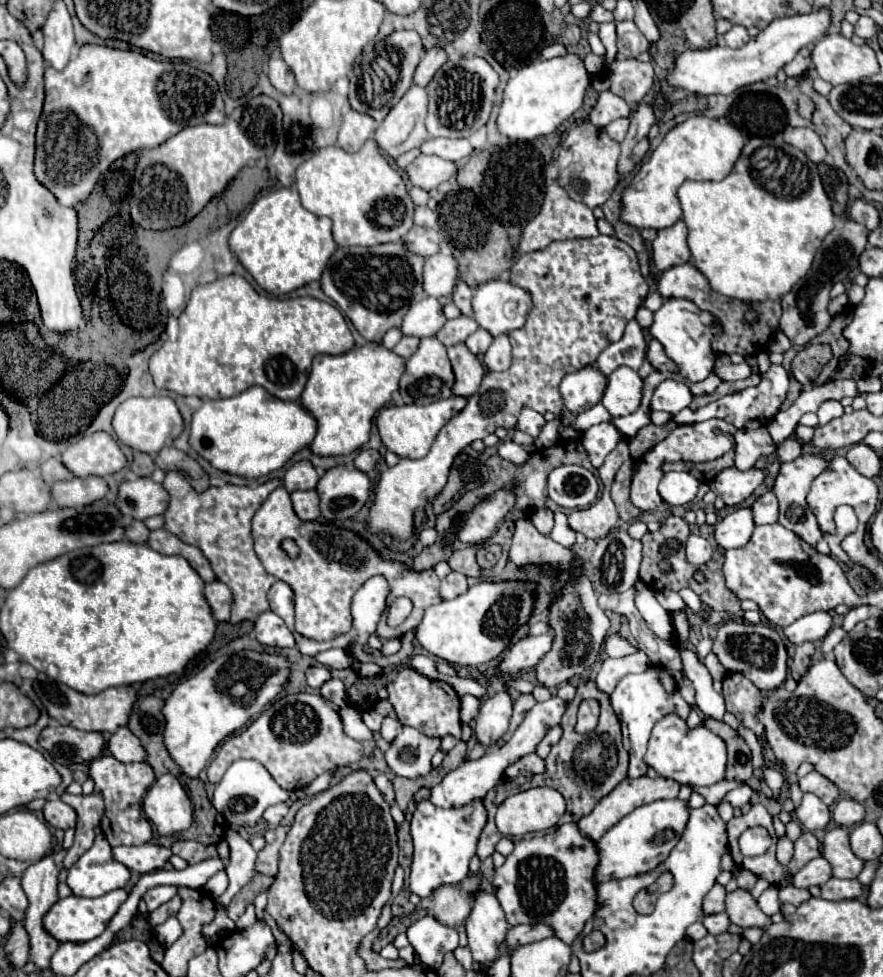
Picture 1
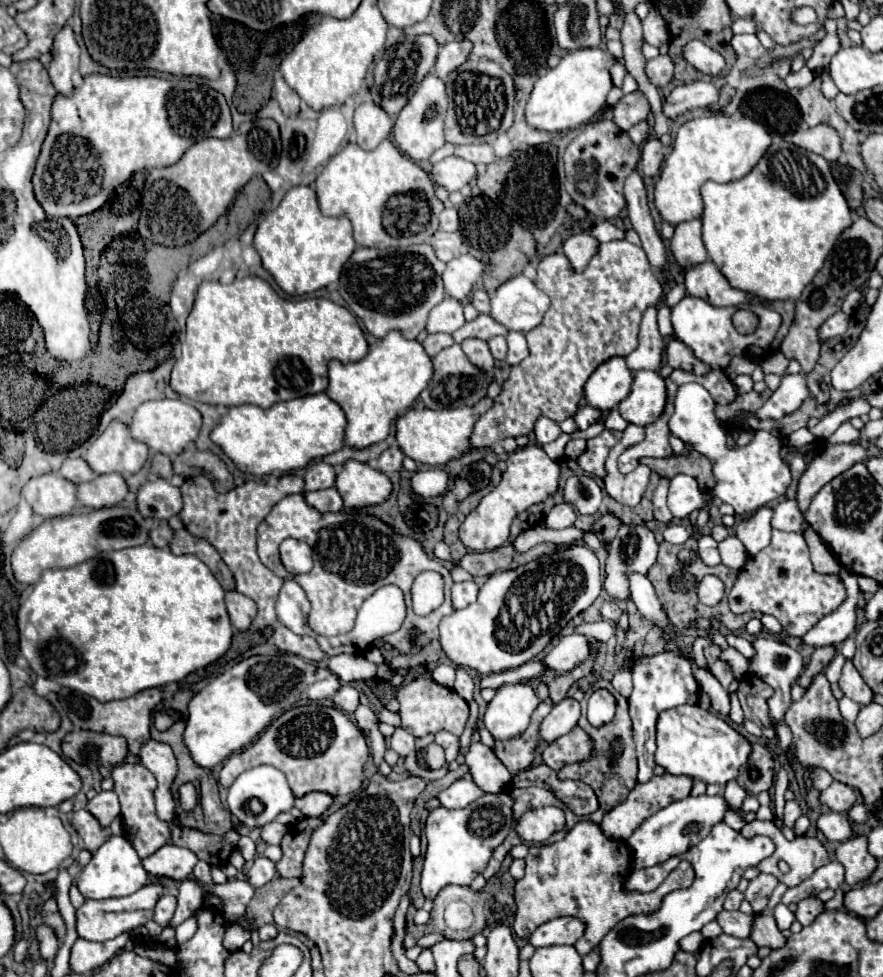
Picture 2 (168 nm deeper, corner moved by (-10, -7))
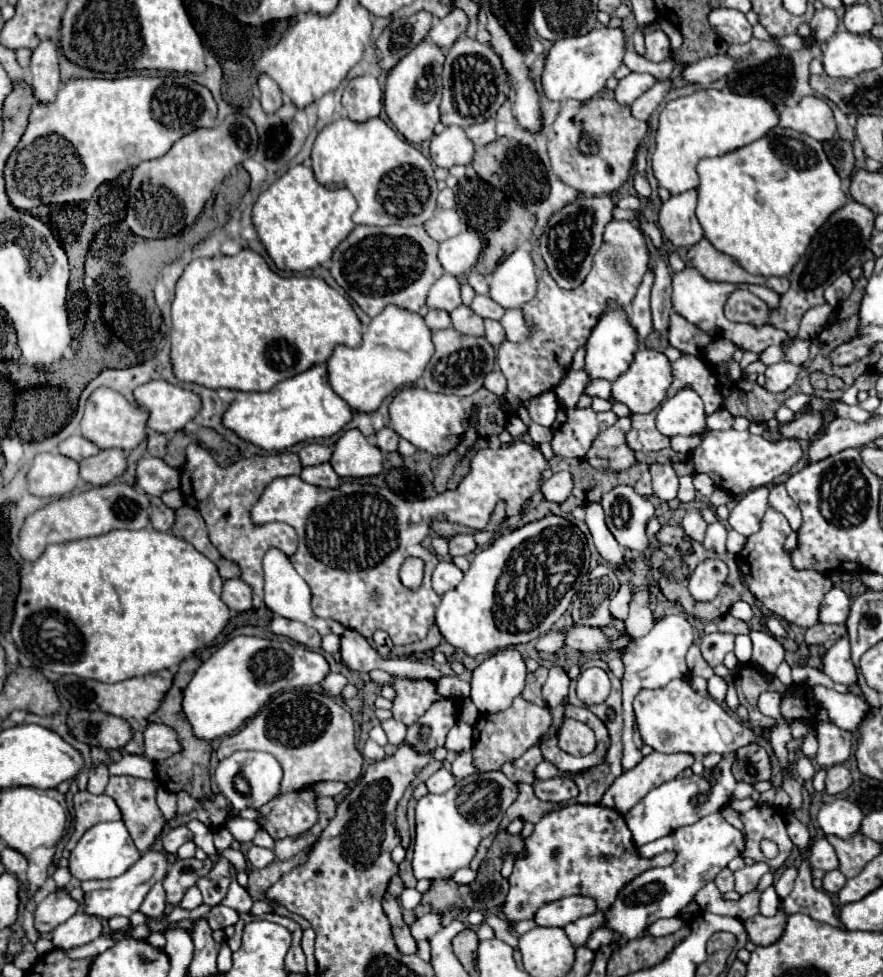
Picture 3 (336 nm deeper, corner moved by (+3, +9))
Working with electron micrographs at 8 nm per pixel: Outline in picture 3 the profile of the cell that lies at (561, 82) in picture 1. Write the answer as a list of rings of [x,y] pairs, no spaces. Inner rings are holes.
[[[595,28],[585,36],[557,40],[545,56],[541,72],[541,90],[549,100],[589,100],[605,88],[605,80],[621,66],[625,54],[625,36],[621,28]]]

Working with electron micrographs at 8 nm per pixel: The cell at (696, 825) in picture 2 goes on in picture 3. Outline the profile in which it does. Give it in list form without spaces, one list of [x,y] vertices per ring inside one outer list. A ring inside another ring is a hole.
[[[729,754],[727,758],[721,760],[721,764],[717,768],[705,770],[701,776],[695,776],[695,774],[691,778],[677,776],[675,780],[653,788],[641,802],[637,802],[623,816],[633,834],[635,846],[639,848],[647,842],[659,840],[659,838],[675,832],[675,828],[689,826],[689,824],[701,820],[703,816],[727,806],[731,802],[731,794],[733,794],[733,774],[731,774],[733,758],[735,758],[735,754]]]

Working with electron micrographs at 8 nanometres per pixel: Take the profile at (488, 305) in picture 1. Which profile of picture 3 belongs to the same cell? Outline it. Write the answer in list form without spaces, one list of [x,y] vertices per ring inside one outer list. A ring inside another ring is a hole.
[[[515,250],[489,276],[489,296],[503,308],[521,308],[537,294],[537,274],[527,250]]]

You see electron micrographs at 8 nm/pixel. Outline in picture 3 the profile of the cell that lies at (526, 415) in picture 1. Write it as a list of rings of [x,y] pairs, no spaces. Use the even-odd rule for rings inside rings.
[[[545,392],[541,396],[535,396],[527,404],[527,412],[529,412],[531,420],[535,424],[541,424],[541,426],[547,426],[547,428],[555,422],[557,410],[559,410],[559,402],[557,402],[555,392]]]

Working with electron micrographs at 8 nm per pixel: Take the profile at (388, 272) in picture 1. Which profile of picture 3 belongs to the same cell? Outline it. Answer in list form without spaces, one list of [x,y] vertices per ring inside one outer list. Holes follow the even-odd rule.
[[[355,226],[355,230],[335,248],[331,258],[331,276],[335,282],[357,302],[357,306],[371,318],[375,318],[385,306],[395,304],[397,308],[417,312],[425,304],[427,290],[433,282],[443,276],[443,268],[437,262],[437,242],[425,232],[423,226]]]

